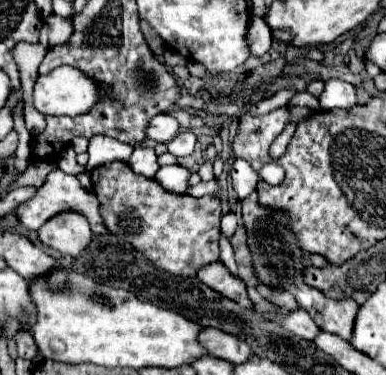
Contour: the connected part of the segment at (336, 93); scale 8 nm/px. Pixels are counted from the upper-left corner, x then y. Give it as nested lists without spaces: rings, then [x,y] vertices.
[[[330,79],[326,81],[326,87],[320,95],[320,107],[324,111],[330,109],[350,109],[358,105],[358,97],[356,97],[356,87],[342,81],[342,79]]]

